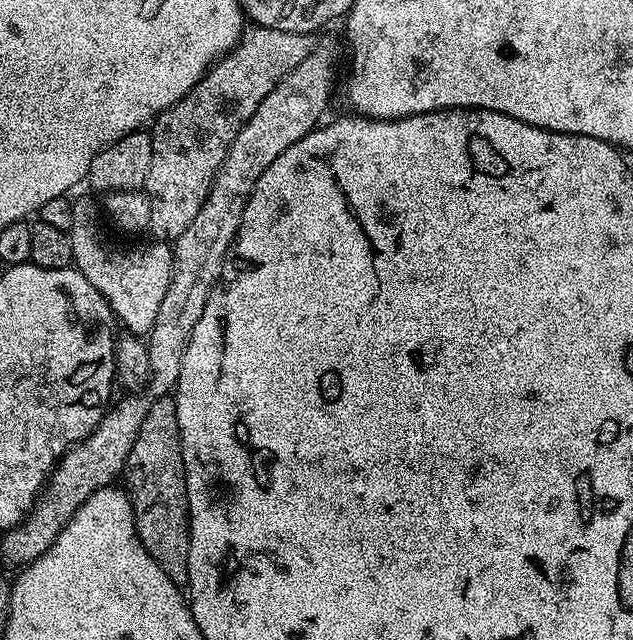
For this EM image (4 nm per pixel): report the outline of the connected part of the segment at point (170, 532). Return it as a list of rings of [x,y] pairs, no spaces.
[[[171,395],[153,399],[148,406],[148,413],[142,422],[142,430],[134,438],[134,446],[130,446],[130,454],[124,463],[122,473],[123,483],[132,501],[132,513],[136,523],[136,533],[146,546],[146,550],[158,563],[166,574],[181,586],[188,583],[188,487],[186,486],[186,470],[184,469],[184,455],[180,445],[180,431],[178,430],[178,414],[176,402]]]

